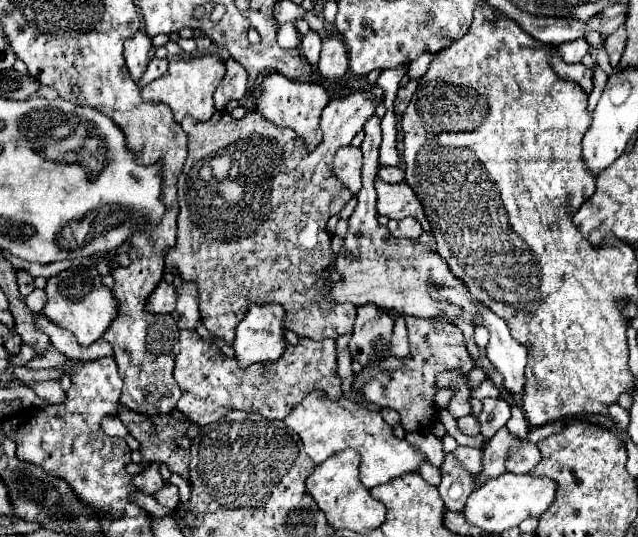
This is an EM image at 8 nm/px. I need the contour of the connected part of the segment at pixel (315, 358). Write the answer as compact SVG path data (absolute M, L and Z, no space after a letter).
M181 329L179 345L181 351L175 357L173 375L183 395L177 409L189 421L199 425L213 423L233 409L259 413L267 419L285 419L291 409L313 391L323 391L329 399L341 399L343 395L341 377L337 375L337 349L333 339L301 339L297 345L287 345L275 363L255 363L247 369L239 369L233 357L225 357L215 345L205 343L197 331Z

